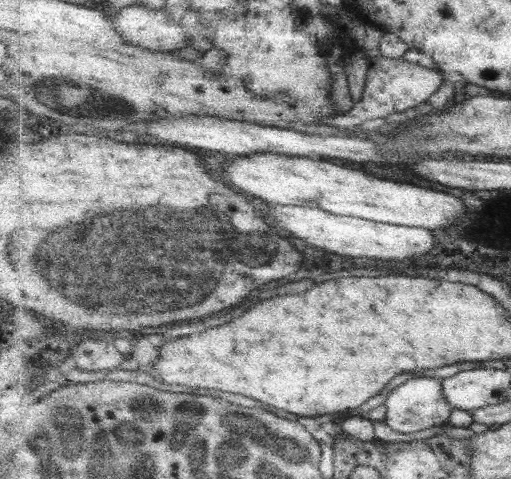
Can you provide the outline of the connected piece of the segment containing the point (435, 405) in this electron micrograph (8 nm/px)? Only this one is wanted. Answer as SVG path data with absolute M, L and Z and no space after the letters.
M417 377L408 380L393 392L384 403L387 407L385 423L398 433L416 433L422 429L442 426L449 423L453 407L445 396L443 383L439 379Z

